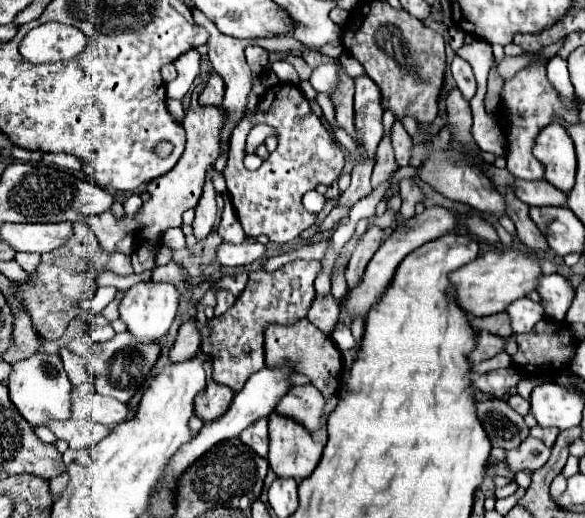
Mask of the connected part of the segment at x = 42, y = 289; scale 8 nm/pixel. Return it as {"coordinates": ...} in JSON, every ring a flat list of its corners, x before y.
{"coordinates":[[78,220,76,224,72,224,74,236,68,238,60,248,42,254,38,274,32,276,32,282,34,282,32,286,18,284,20,298,24,300,24,306,28,308,32,316,34,328,44,340,58,340,66,332,70,320,80,314,78,302,82,298,90,298,96,292,96,274,100,270,108,268,122,276,134,274,130,256,128,254,116,254,116,256,104,254,96,242,96,236,92,234,86,222,88,220]]}

